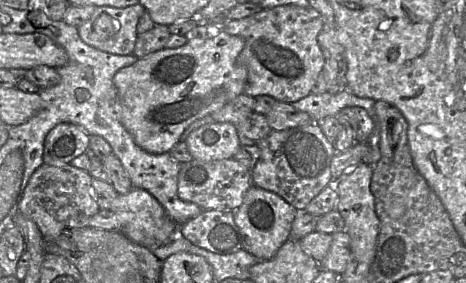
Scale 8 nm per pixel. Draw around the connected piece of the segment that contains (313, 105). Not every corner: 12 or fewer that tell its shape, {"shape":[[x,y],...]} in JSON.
{"shape":[[345,90],[308,96],[292,105],[317,123],[346,107],[361,107],[372,118],[375,100]]}

